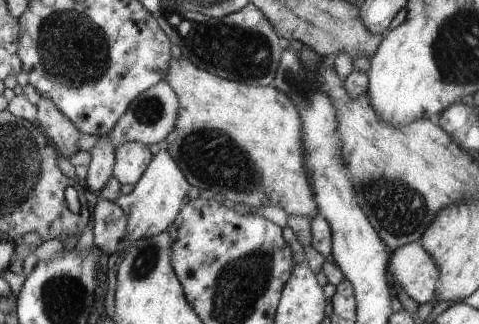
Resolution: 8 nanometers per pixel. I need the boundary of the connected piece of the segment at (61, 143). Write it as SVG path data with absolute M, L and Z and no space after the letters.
M41 96L36 109L38 125L42 126L46 137L56 146L56 149L59 149L63 156L70 156L79 151L76 149L76 142L80 132L61 111L58 111L50 98Z

